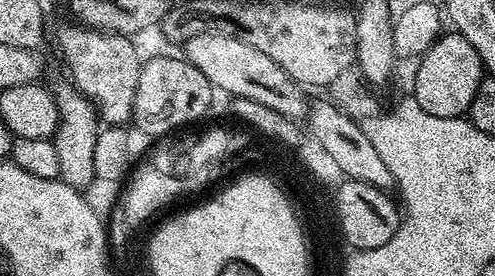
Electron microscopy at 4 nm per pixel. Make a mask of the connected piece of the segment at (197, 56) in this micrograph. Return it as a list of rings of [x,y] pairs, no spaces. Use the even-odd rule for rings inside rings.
[[[205,29],[199,35],[184,40],[182,44],[183,58],[200,70],[202,77],[210,81],[217,92],[225,91],[228,97],[250,97],[250,101],[258,101],[269,109],[282,113],[282,117],[300,121],[306,115],[306,103],[300,96],[301,84],[296,83],[271,57],[254,49],[254,45],[246,45],[246,41],[238,41],[238,37],[222,35],[212,29]]]

